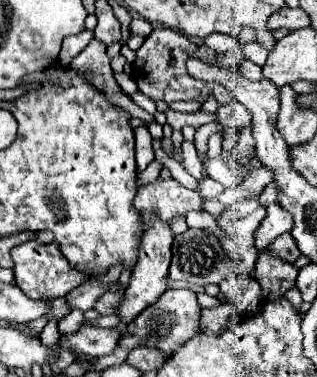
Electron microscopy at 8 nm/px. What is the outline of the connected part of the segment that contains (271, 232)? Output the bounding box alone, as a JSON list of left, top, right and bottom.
[254,203,292,251]

